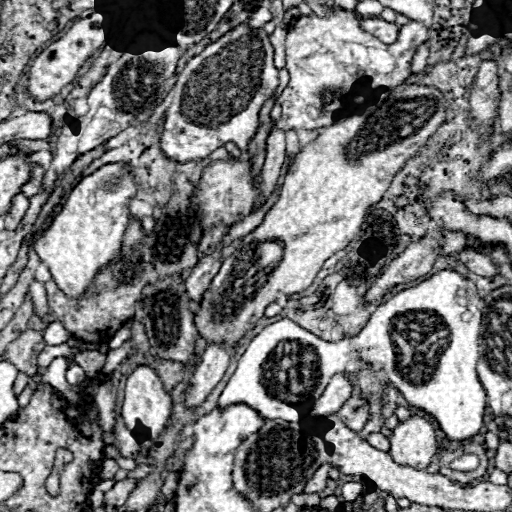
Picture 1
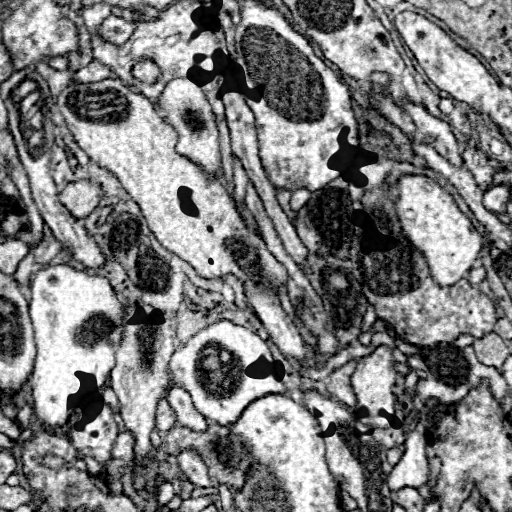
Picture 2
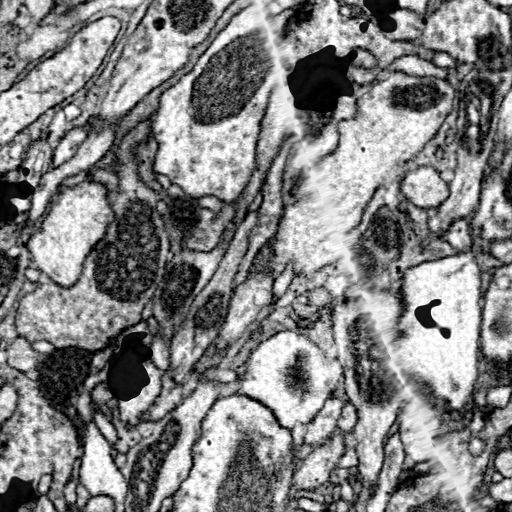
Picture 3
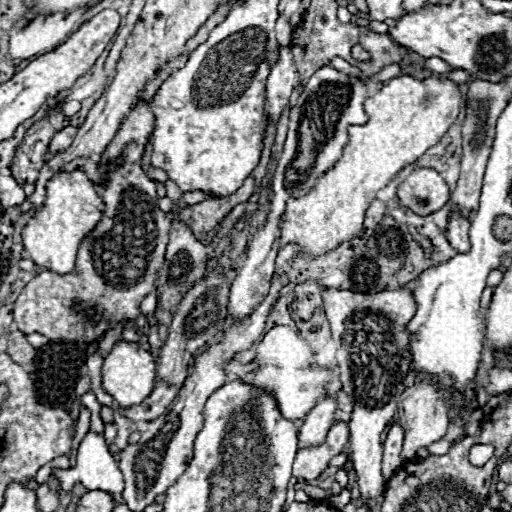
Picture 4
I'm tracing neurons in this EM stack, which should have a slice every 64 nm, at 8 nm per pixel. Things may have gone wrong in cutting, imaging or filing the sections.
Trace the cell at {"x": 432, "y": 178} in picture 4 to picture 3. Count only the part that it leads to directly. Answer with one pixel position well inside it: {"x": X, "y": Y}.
{"x": 422, "y": 187}

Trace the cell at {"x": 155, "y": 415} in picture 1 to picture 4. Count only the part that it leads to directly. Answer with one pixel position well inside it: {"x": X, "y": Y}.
{"x": 128, "y": 374}

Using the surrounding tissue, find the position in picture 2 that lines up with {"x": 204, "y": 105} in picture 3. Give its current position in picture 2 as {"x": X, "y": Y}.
{"x": 309, "y": 99}

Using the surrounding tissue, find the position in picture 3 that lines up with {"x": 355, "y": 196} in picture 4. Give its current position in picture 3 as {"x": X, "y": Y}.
{"x": 352, "y": 190}

